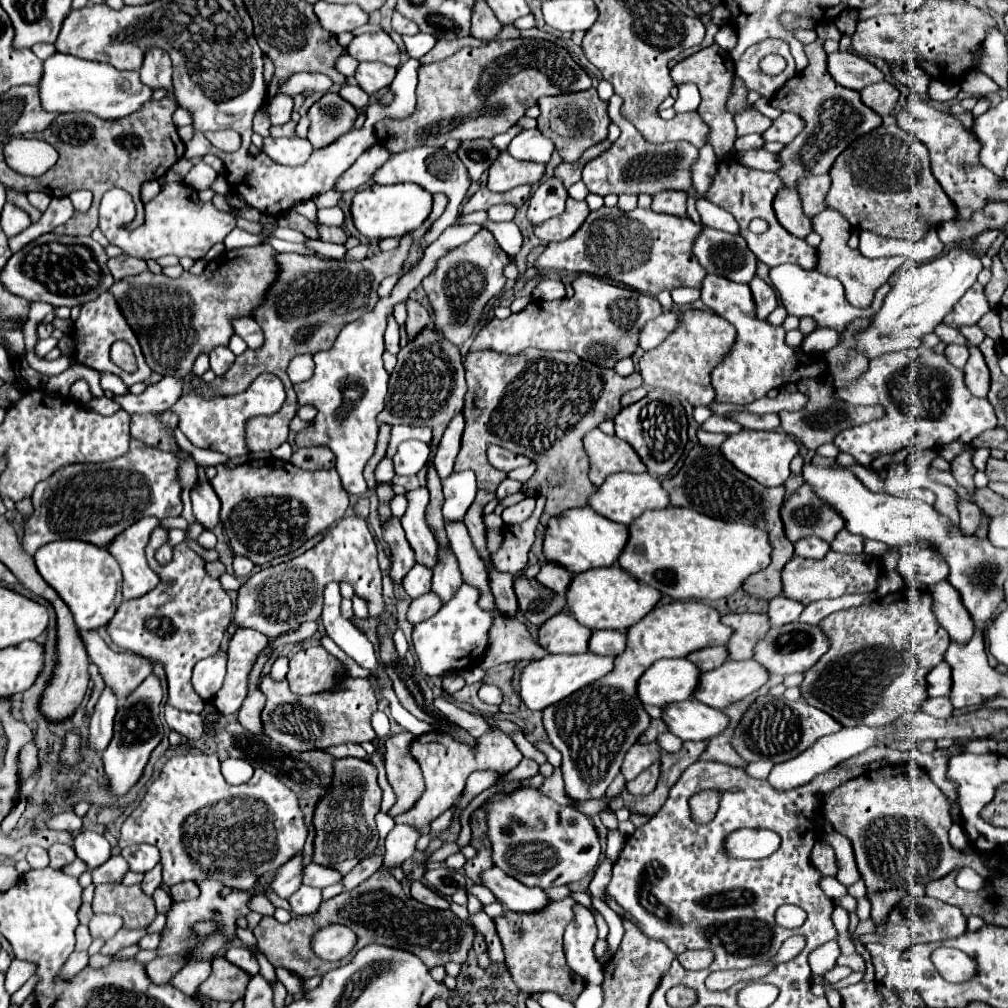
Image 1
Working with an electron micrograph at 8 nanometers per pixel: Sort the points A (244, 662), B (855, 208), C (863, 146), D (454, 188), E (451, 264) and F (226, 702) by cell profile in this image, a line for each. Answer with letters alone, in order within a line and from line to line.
A F
B C
D
E

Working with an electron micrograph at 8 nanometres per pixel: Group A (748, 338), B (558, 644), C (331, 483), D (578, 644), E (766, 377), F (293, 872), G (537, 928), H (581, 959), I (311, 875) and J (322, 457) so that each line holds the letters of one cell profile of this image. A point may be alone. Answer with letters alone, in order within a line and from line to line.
A E
B D
C
F
G
H
I
J

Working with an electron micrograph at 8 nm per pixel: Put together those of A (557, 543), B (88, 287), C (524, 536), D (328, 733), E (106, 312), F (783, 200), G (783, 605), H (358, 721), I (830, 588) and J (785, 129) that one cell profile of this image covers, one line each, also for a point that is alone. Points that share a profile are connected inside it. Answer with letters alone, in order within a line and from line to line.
A
B
C
D H
E
F
G
I
J

